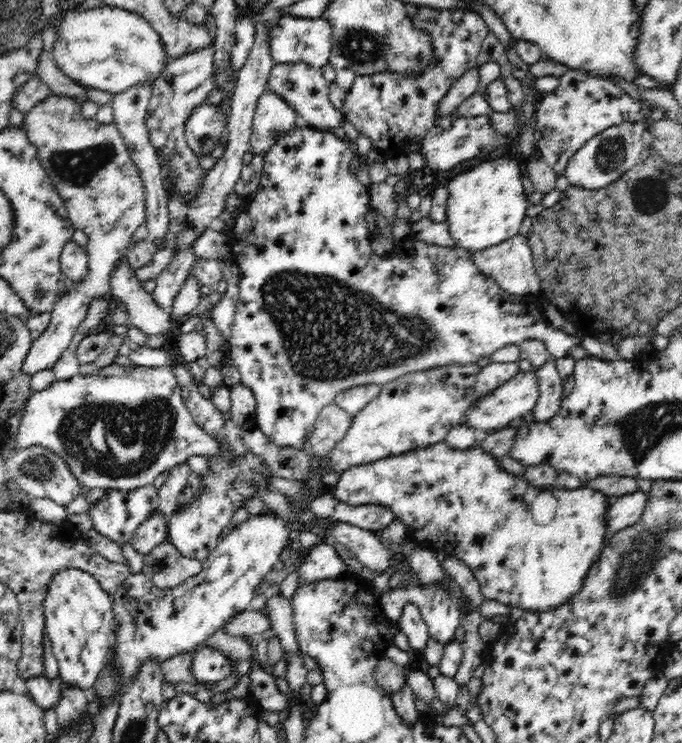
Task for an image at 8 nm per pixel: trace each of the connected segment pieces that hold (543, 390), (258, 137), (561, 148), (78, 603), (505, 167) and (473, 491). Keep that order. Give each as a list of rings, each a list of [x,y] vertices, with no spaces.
[[[549,354],[549,360],[540,368],[534,369],[535,376],[538,378],[540,399],[534,408],[535,422],[548,422],[561,408],[564,396],[564,382],[556,369],[556,360]]]
[[[269,89],[264,91],[253,114],[249,152],[253,156],[266,156],[276,138],[296,128],[295,110],[276,93]]]
[[[568,69],[559,76],[559,80],[558,87],[540,95],[535,105],[535,130],[542,134],[536,142],[537,149],[542,159],[559,174],[564,172],[567,162],[587,144],[587,140],[607,128],[620,125],[626,120],[644,122],[646,125],[652,122],[648,117],[651,109],[646,109],[638,99],[632,98],[610,78],[598,77],[585,70]]]
[[[66,568],[52,576],[43,602],[45,630],[52,642],[53,654],[59,666],[59,676],[90,693],[104,666],[108,664],[108,652],[115,640],[115,619],[111,595],[102,590],[100,583],[88,572]]]
[[[512,152],[504,157],[481,162],[448,182],[445,222],[456,247],[476,252],[520,235],[518,229],[526,218],[526,210],[532,205],[527,201],[522,183],[523,164],[520,156]]]
[[[445,441],[431,444],[426,448],[419,448],[407,453],[380,459],[379,461],[369,462],[360,466],[351,466],[346,469],[338,478],[338,483],[330,489],[336,499],[340,502],[352,506],[360,505],[380,505],[390,509],[395,518],[402,521],[409,533],[409,539],[416,543],[422,540],[431,542],[429,547],[438,549],[442,557],[458,558],[475,574],[479,581],[480,592],[485,599],[495,600],[496,602],[508,605],[514,608],[518,614],[522,611],[545,611],[553,609],[564,604],[572,598],[583,585],[584,577],[587,576],[591,564],[599,557],[600,551],[605,547],[608,538],[605,538],[607,532],[607,508],[610,499],[599,491],[594,491],[585,486],[575,490],[560,489],[559,487],[536,487],[529,484],[522,475],[510,474],[507,470],[500,467],[498,458],[481,446],[472,446],[468,449],[453,449]]]

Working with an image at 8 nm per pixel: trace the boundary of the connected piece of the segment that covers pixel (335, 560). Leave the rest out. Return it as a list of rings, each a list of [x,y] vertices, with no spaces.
[[[327,543],[311,547],[311,551],[304,556],[302,564],[295,572],[298,574],[299,586],[308,582],[348,576],[346,564],[336,555],[334,545]]]

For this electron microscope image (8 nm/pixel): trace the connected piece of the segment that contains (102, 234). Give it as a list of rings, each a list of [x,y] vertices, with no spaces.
[[[51,93],[40,104],[36,104],[25,114],[22,128],[27,132],[30,142],[37,148],[37,154],[51,178],[56,192],[64,201],[70,222],[75,230],[82,230],[87,234],[88,243],[85,251],[88,255],[88,270],[86,276],[74,282],[72,289],[62,295],[51,310],[51,320],[48,328],[33,341],[30,351],[24,360],[22,374],[34,375],[40,370],[52,369],[64,351],[68,350],[70,341],[86,318],[90,302],[96,296],[105,296],[110,290],[110,274],[112,270],[125,260],[126,249],[131,245],[132,234],[136,228],[145,222],[145,192],[142,177],[138,167],[132,161],[130,152],[124,143],[118,127],[112,123],[104,124],[94,119],[85,118],[80,109],[81,101],[68,96]]]

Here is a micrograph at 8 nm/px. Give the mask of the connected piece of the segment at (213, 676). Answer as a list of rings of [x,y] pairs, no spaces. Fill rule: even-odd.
[[[201,646],[193,656],[192,673],[201,684],[214,684],[232,674],[231,659],[213,647]]]

